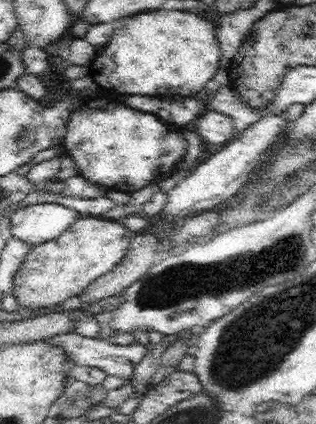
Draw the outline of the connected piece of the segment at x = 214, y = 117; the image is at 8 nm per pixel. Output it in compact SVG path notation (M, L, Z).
M203 110L189 122L188 127L204 141L213 144L226 144L231 138L232 120L222 113Z

